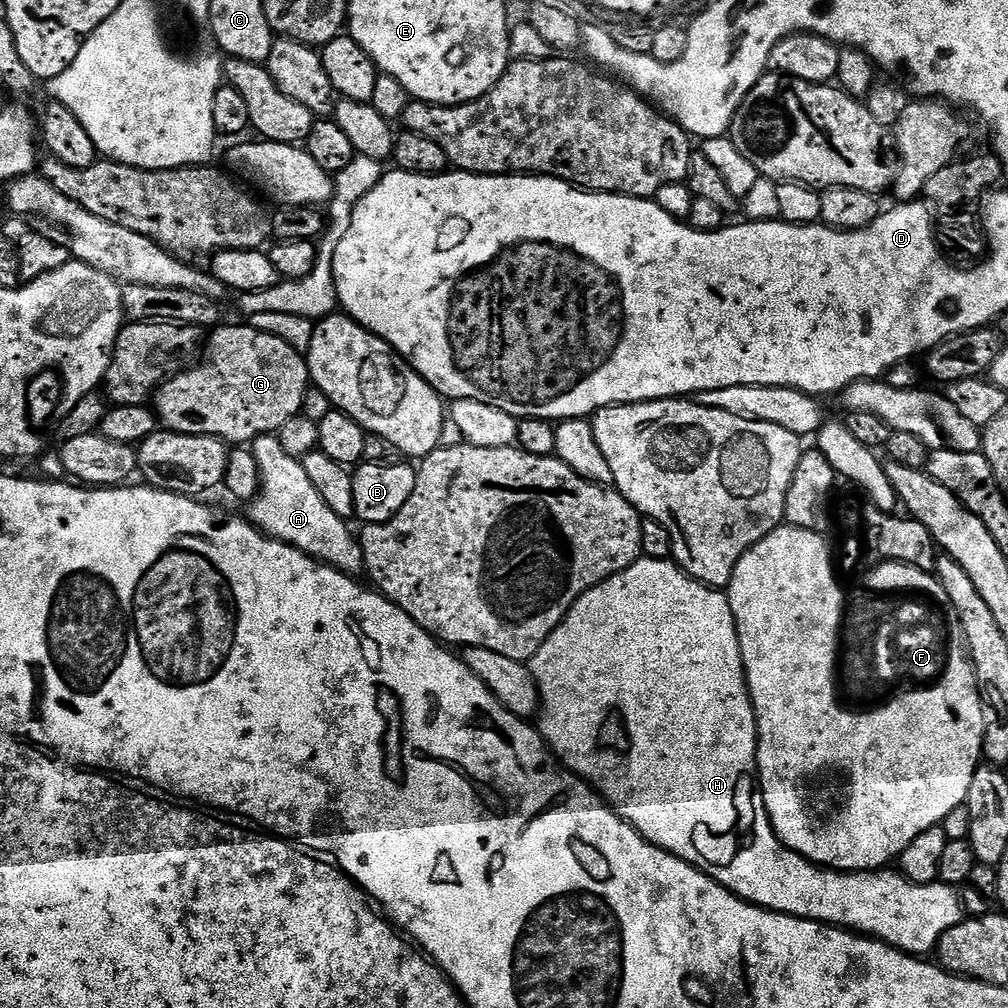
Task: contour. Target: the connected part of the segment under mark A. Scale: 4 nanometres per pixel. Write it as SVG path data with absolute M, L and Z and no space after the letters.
M279 435L260 436L250 445L260 471L260 495L247 505L247 519L265 536L281 540L300 552L314 557L322 564L359 577L365 571L364 555L357 533L348 529L349 521L334 514L326 502L322 502L318 490L306 475L303 463L294 459L282 446Z

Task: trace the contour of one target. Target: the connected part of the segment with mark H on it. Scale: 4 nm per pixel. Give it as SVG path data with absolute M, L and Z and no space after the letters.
M641 558L634 561L625 572L619 572L609 578L609 580L602 581L598 586L594 586L586 594L579 596L574 602L574 606L565 616L561 624L553 630L550 638L546 638L546 642L542 642L542 646L538 650L538 654L534 654L530 661L532 670L532 677L540 691L540 706L542 711L539 713L538 731L544 738L545 744L548 745L553 756L564 765L568 771L573 772L575 776L579 776L581 780L591 784L601 796L604 797L609 808L612 808L616 813L625 820L630 826L634 826L638 830L638 834L642 834L642 838L649 840L654 846L658 846L662 850L666 850L670 854L674 854L678 858L682 858L686 862L690 862L700 872L704 872L712 880L716 880L723 886L729 888L732 893L740 897L741 900L746 900L750 904L756 904L760 908L768 908L771 912L785 912L788 916L797 916L803 920L816 920L820 924L831 924L837 928L851 930L857 934L863 934L874 940L881 940L883 944L888 944L892 948L898 948L901 952L909 954L928 954L935 949L936 944L942 938L942 934L946 934L946 930L950 930L954 926L958 926L962 919L962 909L960 906L960 893L955 887L941 884L912 884L905 880L903 876L897 874L892 870L877 870L874 872L837 872L831 868L821 868L818 864L812 864L806 857L798 855L794 850L790 850L783 842L778 839L776 832L772 829L772 823L768 817L768 811L764 805L762 794L758 791L758 773L756 770L756 712L752 708L752 699L748 693L748 683L744 677L744 663L742 662L742 654L738 646L738 634L736 633L736 623L734 622L734 614L730 610L730 602L727 595L721 589L709 588L701 580L694 580L679 564L672 560L649 560Z

